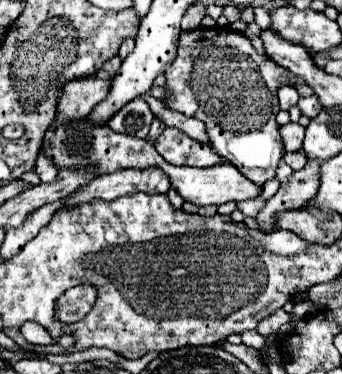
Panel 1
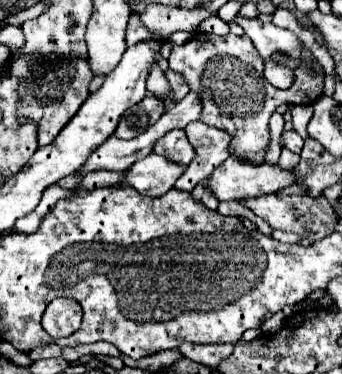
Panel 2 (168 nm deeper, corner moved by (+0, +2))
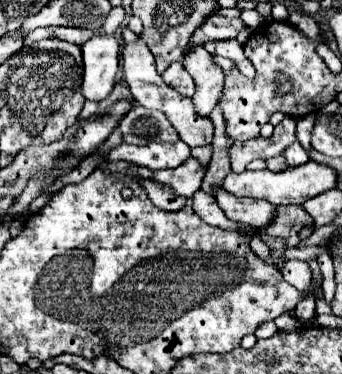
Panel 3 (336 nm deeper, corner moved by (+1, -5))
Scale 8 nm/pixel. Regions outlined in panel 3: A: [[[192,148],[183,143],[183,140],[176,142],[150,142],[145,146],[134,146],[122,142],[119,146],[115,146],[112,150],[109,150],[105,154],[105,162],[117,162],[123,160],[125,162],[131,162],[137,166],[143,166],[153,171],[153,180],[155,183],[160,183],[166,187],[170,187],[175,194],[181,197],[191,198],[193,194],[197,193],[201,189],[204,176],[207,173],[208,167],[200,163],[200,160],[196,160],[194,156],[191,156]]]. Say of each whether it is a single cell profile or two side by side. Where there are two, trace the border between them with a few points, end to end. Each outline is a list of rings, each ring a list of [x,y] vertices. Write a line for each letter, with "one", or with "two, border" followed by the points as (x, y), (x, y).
A: two, border (191, 156), (174, 167), (153, 171)

